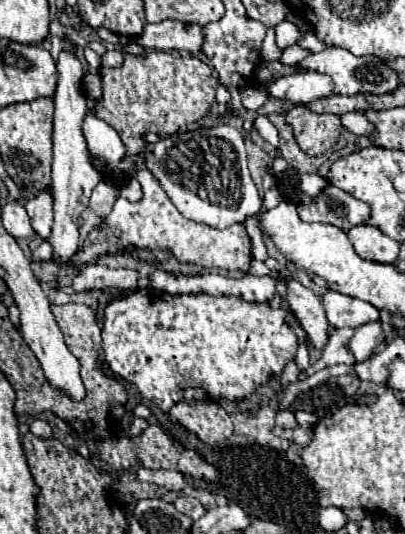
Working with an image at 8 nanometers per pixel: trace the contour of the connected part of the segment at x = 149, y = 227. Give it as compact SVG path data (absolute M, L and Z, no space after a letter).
M141 170L135 176L143 186L143 198L139 202L129 202L125 198L117 198L113 212L103 220L101 226L93 228L81 250L77 250L69 262L59 262L61 268L73 264L87 264L97 256L119 254L119 250L129 248L147 248L147 250L169 250L181 264L195 264L203 268L225 268L229 272L239 270L247 272L251 266L251 240L243 224L233 224L225 230L215 230L207 224L197 224L181 216L181 212L173 206L169 196L149 170Z

